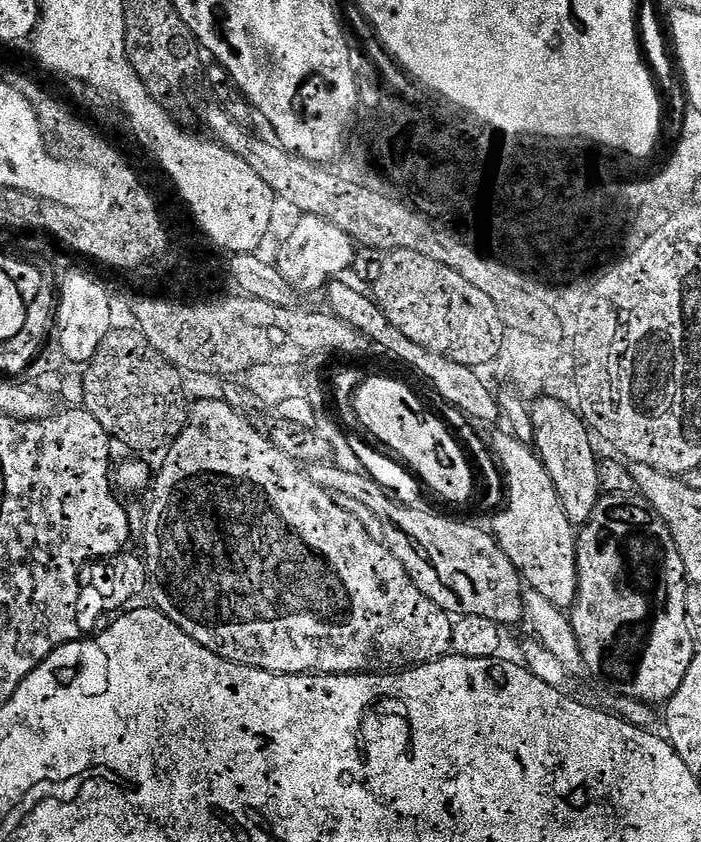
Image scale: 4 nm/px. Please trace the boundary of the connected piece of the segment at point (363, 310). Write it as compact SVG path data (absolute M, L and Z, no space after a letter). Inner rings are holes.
M368 298L361 301L361 304L346 316L347 324L354 326L359 332L365 332L372 339L373 345L384 352L389 352L396 360L401 360L404 364L409 364L416 372L421 372L430 383L436 387L436 392L448 404L453 404L460 412L472 416L473 421L482 423L492 423L499 425L500 404L497 393L491 392L482 386L481 380L474 374L474 370L468 369L466 364L459 364L442 354L434 354L434 350L426 350L426 346L418 346L418 342L410 342L398 326L394 326L386 318L386 314L377 305L375 299Z

